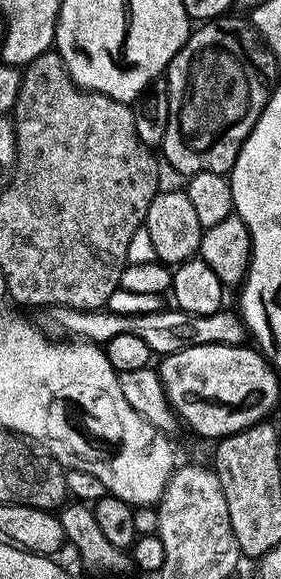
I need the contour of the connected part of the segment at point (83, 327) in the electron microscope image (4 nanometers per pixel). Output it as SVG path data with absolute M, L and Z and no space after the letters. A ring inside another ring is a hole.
M165 307L159 313L128 317L110 311L81 312L75 309L58 308L55 315L57 315L58 323L67 332L73 333L69 335L88 341L90 345L104 347L111 343L111 339L117 339L119 335L139 335L139 339L143 339L143 343L151 347L154 355L164 359L191 347L244 346L247 341L245 322L242 321L240 312L233 310L232 313L231 309L226 307L215 315L191 315L176 307Z

